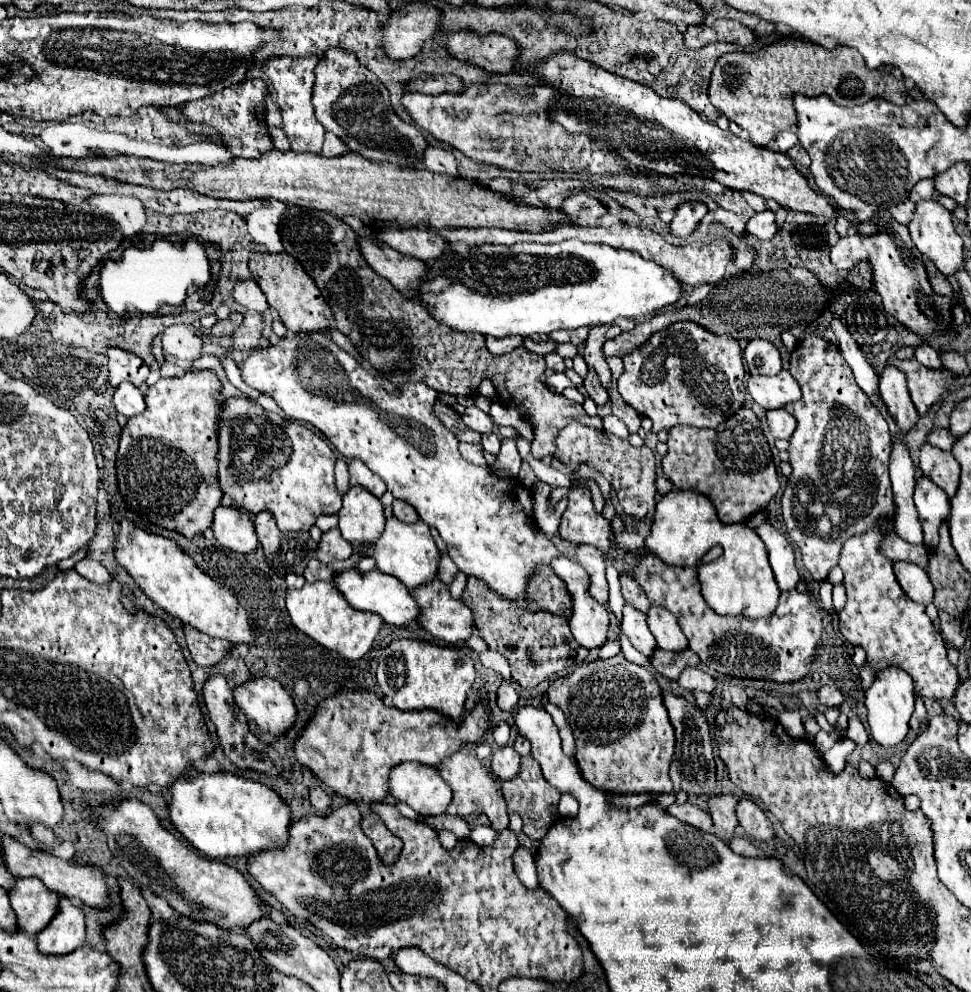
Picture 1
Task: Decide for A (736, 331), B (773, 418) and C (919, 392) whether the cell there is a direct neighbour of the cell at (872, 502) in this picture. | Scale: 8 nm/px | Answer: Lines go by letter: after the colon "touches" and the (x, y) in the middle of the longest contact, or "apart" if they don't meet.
A: touches (789, 361)
B: touches (794, 419)
C: apart

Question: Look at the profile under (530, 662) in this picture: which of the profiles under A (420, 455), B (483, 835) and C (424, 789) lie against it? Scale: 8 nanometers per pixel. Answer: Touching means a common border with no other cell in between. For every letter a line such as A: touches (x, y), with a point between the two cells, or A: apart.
A: touches (493, 589)
B: apart
C: apart

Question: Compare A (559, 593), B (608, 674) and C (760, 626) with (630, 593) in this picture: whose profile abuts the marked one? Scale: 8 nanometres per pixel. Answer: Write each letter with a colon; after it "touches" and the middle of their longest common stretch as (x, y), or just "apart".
A: apart
B: apart
C: touches (640, 585)

